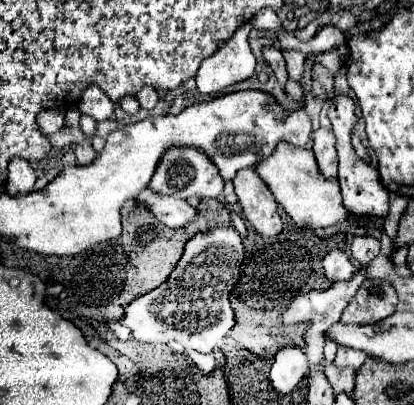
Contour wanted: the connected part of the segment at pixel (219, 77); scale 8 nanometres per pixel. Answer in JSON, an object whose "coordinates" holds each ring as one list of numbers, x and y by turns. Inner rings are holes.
{"coordinates":[[246,23,232,35,230,41,226,41,212,57,208,57,198,73,196,73,196,85,200,93,218,93,234,83,240,83,254,75,256,71,256,57,252,55,248,45,248,33,252,25]]}

